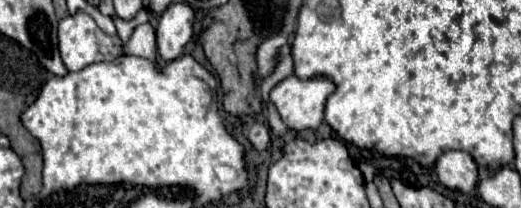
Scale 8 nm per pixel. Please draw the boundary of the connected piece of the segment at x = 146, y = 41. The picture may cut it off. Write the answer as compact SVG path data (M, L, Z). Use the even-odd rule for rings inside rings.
M151 23L137 25L131 39L123 45L123 55L139 55L147 57L151 61L157 61L157 49L155 49L155 29Z

